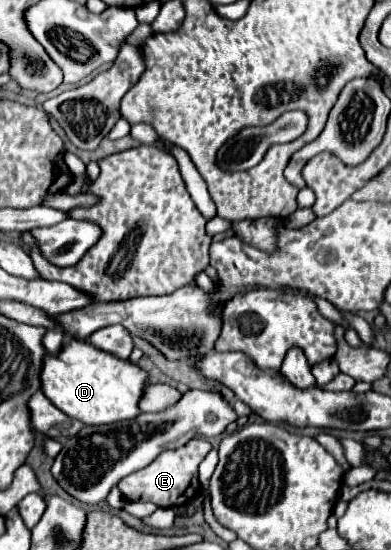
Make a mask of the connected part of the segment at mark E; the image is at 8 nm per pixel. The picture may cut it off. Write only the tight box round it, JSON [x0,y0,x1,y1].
[119,439,211,507]

